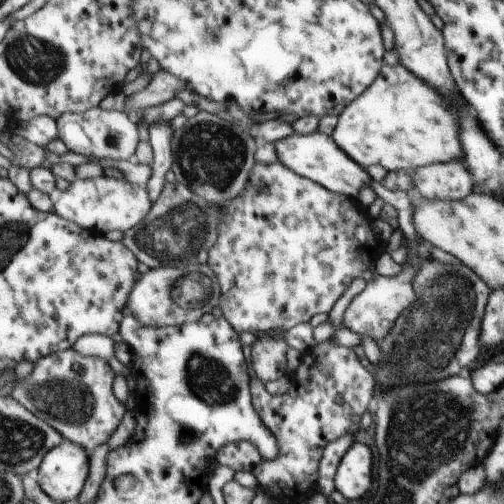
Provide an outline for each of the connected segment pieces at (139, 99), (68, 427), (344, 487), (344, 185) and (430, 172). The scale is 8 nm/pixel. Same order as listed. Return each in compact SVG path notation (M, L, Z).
M161 69L150 80L146 88L125 98L123 112L127 112L128 115L133 117L134 113L139 110L159 106L159 104L165 104L167 100L177 98L179 92L186 90L185 88L187 88L187 84L181 78Z
M68 350L35 362L29 378L15 377L7 396L24 404L35 416L57 429L67 441L81 444L91 454L111 440L127 412L127 406L113 392L115 380L115 372L107 360Z
M350 441L335 476L336 490L349 501L361 498L371 486L371 464L368 446Z
M291 134L287 138L281 138L274 143L279 163L291 168L299 176L309 178L332 192L343 194L350 198L356 198L359 190L363 186L368 186L372 182L369 174L361 165L355 164L347 154L339 148L339 144L333 140L333 136L327 134L301 135Z
M459 160L427 164L410 176L412 184L429 200L461 201L472 193L473 177Z

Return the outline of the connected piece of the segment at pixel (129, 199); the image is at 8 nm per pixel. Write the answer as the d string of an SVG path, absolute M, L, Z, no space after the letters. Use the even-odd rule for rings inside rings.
M107 176L71 181L67 190L63 190L57 202L53 204L53 212L59 216L79 224L82 228L103 235L110 231L125 234L146 220L154 208L155 203L151 200L145 186Z

